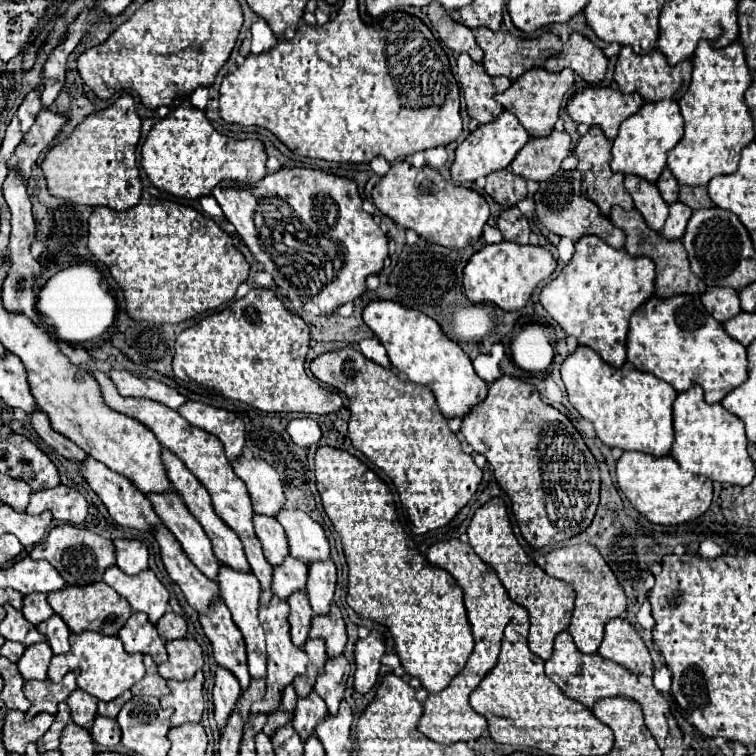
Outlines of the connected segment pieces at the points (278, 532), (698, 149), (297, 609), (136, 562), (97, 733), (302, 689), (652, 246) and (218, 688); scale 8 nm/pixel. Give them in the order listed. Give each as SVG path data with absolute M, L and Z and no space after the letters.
M253 515L253 523L255 523L255 533L263 545L263 553L267 557L267 561L277 567L279 563L283 563L283 559L289 555L287 551L287 535L283 531L283 527L277 523L277 519L273 517L265 517L265 515Z
M739 39L721 49L711 47L709 41L699 43L693 53L691 85L679 99L685 135L667 153L667 167L681 185L707 185L715 175L737 171L741 149L755 139L753 119L743 97L751 81L753 77Z
M293 593L291 599L287 601L291 607L289 613L289 623L291 623L291 639L297 647L303 647L305 641L309 639L309 629L311 629L311 619L313 619L313 609L309 605L307 593Z
M117 539L115 541L117 567L127 575L137 575L149 567L149 549L137 539Z
M97 717L91 723L89 731L93 741L103 747L115 747L121 741L121 727L117 725L115 719L109 719L109 717Z
M313 671L307 673L307 675L303 675L303 677L297 677L297 679L293 681L293 687L295 687L297 695L299 695L299 697L309 695L309 693L313 691L313 683L315 683L315 679L317 679L317 675L315 675Z
M615 205L611 209L609 217L617 227L621 227L625 231L625 235L627 235L625 249L629 251L629 255L645 255L655 263L655 267L657 267L655 295L665 299L665 297L671 297L671 295L677 295L677 293L703 293L703 289L707 289L707 285L691 271L687 251L685 251L685 247L683 247L683 243L679 239L673 239L673 241L663 239L661 233L649 229L643 215L635 207L631 211L623 211L619 205Z
M217 667L215 671L215 687L213 687L213 703L215 703L215 721L219 729L227 725L227 719L231 711L235 709L237 701L241 697L239 681L233 673L225 671L223 667Z

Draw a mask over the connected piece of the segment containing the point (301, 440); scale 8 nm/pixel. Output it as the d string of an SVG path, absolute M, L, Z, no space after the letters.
M291 419L287 431L291 439L301 447L309 447L321 439L321 429L315 419Z

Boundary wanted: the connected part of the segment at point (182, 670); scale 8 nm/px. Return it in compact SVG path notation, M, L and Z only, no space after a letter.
M195 639L167 641L167 653L169 659L159 665L159 673L165 679L185 681L203 667L203 651Z

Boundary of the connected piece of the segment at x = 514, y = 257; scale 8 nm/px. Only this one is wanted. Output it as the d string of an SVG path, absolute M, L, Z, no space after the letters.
M501 241L485 245L481 251L473 253L463 269L463 287L471 303L495 303L505 311L517 311L525 307L533 289L547 279L557 267L555 257L549 249L541 245L519 245L511 241Z

